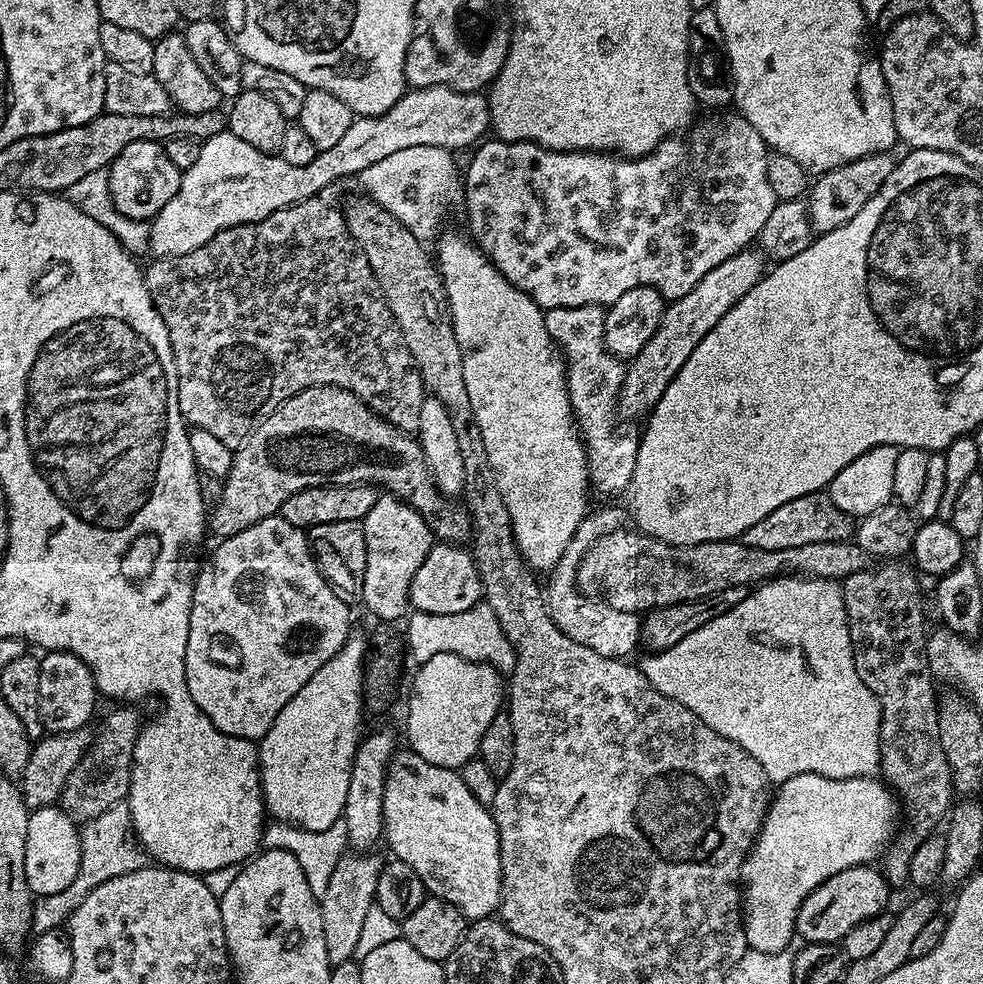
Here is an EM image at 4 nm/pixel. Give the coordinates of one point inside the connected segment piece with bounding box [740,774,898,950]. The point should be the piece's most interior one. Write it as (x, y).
(815, 827)

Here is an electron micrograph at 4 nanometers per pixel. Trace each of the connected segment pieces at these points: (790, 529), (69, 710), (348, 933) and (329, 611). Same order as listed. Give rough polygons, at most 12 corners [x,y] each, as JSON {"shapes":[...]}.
{"shapes":[[[827,491],[804,494],[754,523],[742,542],[790,550],[851,541],[855,517]],[[69,652],[39,657],[45,733],[91,725],[94,674]],[[352,850],[318,897],[329,965],[354,957],[382,860]],[[280,515],[192,585],[186,686],[259,742],[351,607]]]}

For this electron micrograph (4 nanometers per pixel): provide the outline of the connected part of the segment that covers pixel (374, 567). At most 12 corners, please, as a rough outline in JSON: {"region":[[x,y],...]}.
{"region":[[377,495],[366,534],[363,607],[409,611],[410,582],[432,549],[431,523]]}

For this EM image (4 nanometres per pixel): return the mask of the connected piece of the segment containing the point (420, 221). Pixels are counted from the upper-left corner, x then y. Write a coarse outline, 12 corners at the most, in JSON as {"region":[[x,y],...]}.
{"region":[[410,146],[366,166],[363,195],[435,241],[462,192],[451,151]]}

